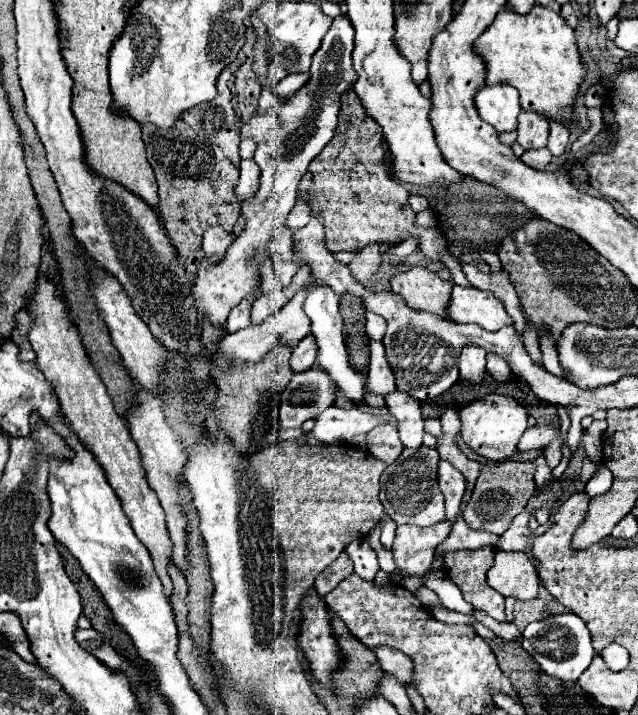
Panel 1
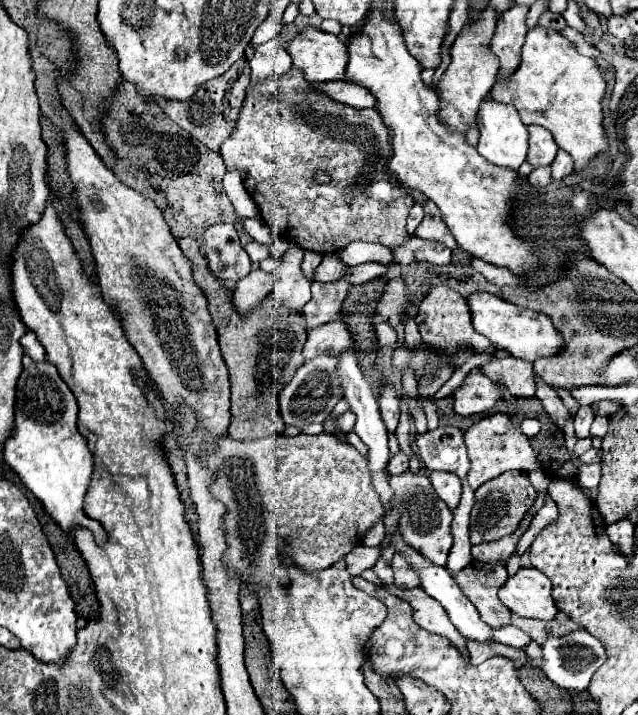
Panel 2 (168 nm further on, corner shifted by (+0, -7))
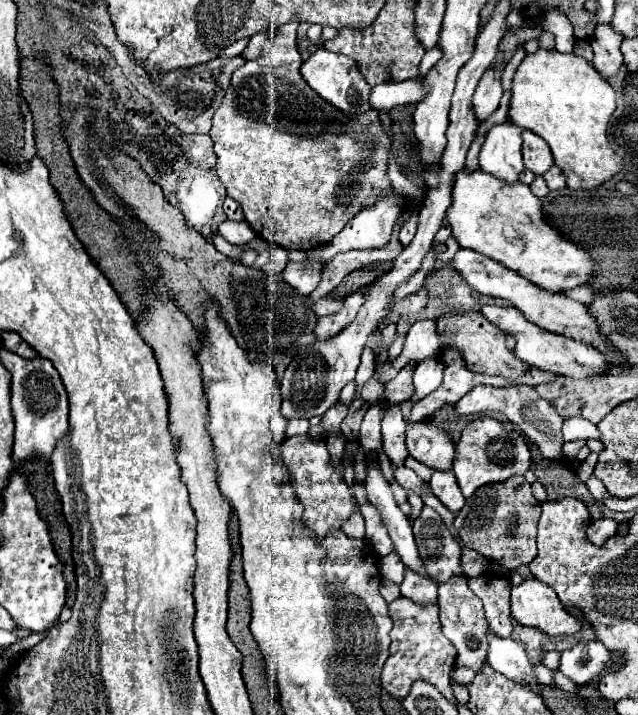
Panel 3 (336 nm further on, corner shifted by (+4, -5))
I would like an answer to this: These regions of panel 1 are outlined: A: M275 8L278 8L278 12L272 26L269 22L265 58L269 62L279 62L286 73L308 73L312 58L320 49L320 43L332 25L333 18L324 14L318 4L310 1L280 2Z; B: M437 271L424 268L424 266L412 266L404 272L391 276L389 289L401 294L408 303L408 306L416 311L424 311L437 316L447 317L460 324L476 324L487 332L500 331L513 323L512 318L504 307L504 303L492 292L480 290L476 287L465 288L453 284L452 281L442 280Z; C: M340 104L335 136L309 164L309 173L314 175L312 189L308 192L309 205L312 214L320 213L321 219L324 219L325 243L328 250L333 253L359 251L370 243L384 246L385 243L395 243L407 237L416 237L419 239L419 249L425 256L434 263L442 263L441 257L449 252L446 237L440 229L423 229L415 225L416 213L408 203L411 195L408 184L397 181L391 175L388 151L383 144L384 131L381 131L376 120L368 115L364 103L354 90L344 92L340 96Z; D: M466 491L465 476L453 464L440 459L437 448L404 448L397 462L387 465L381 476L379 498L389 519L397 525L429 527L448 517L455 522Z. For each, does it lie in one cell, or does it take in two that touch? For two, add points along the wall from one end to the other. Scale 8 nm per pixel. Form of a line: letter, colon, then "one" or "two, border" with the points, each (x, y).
A: one
B: two, border (453, 284), (450, 290), (449, 302), (444, 309), (446, 315)
C: one
D: two, border (441, 460), (437, 466), (437, 484), (444, 498), (445, 516)

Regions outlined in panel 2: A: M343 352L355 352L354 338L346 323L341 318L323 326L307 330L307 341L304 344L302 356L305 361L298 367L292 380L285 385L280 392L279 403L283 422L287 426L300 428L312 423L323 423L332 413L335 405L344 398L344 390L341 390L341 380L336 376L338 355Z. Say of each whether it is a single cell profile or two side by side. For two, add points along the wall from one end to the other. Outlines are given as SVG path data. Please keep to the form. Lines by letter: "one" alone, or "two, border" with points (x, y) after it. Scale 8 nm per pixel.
A: two, border (336, 356), (319, 354), (314, 358), (305, 360)

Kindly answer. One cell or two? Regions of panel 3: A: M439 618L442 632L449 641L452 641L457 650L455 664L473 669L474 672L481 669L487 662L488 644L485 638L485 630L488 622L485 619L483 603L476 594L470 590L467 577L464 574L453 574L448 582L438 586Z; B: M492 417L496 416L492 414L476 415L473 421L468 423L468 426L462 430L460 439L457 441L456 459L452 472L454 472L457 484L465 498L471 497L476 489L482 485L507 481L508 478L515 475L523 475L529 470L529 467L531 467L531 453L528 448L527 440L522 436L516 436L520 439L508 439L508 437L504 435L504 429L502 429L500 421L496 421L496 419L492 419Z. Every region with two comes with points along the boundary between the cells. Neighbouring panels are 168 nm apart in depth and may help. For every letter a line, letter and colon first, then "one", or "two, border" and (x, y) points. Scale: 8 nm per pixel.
A: one
B: one

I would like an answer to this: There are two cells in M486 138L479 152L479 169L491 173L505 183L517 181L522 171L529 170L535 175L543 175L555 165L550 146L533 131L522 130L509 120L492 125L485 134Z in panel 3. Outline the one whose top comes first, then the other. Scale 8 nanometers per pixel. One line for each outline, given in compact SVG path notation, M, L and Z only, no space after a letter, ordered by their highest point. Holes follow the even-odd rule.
M509 120L492 125L479 152L479 169L505 183L517 181L525 170L522 133L523 130Z
M523 130L522 138L522 156L526 170L535 175L543 175L552 165L555 165L550 146L542 140L540 135L536 135L533 131Z

